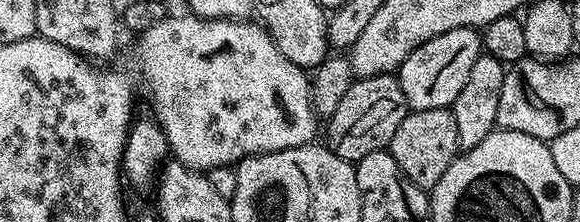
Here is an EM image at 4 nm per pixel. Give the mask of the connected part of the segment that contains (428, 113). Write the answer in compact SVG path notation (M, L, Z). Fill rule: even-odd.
M451 108L409 111L408 116L402 118L402 126L394 130L390 151L394 162L398 162L402 174L406 174L410 182L422 189L431 190L438 178L446 174L446 170L461 151L458 142L458 122L454 122Z

